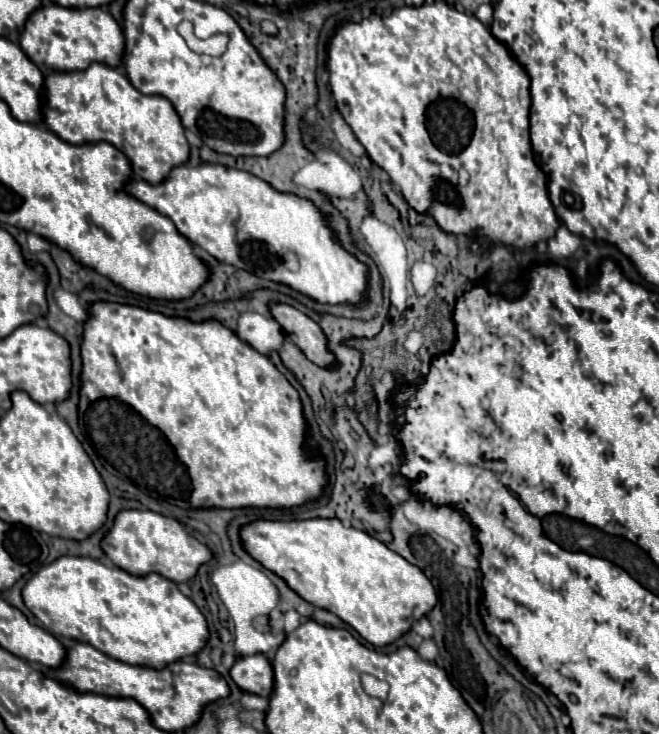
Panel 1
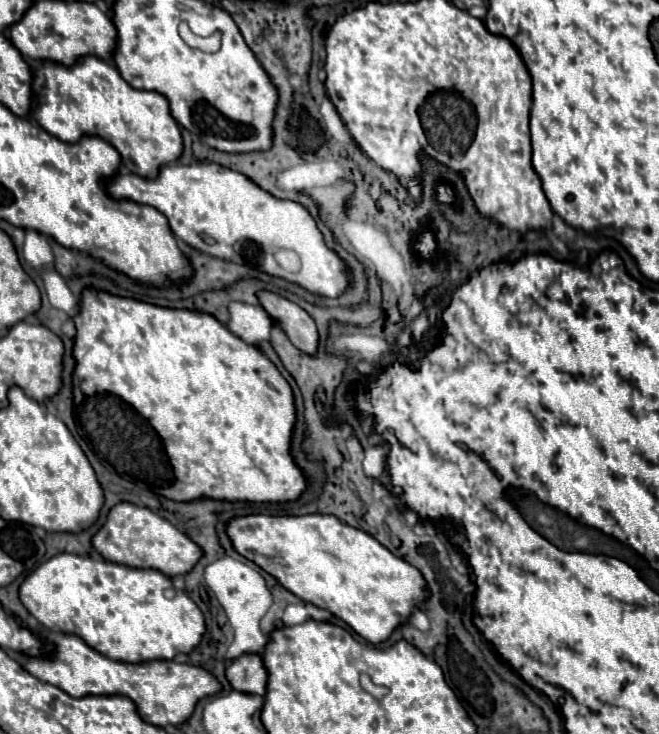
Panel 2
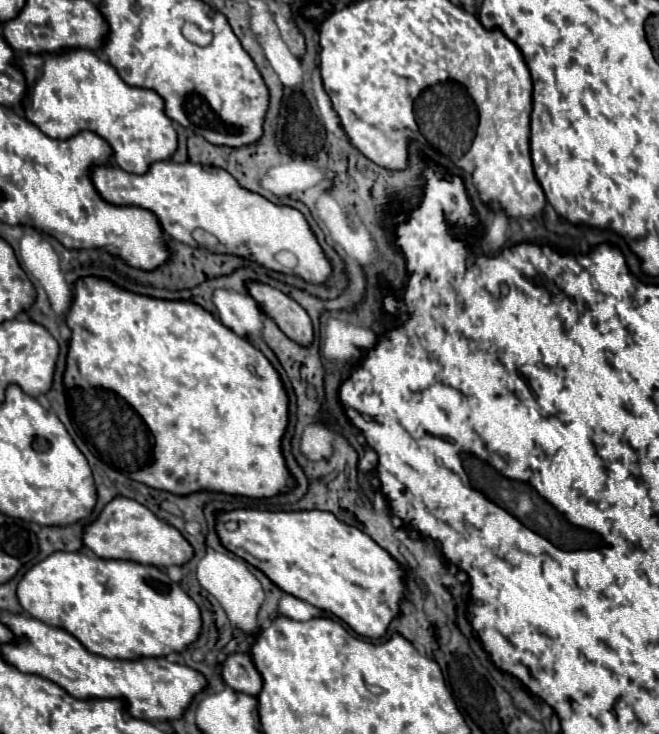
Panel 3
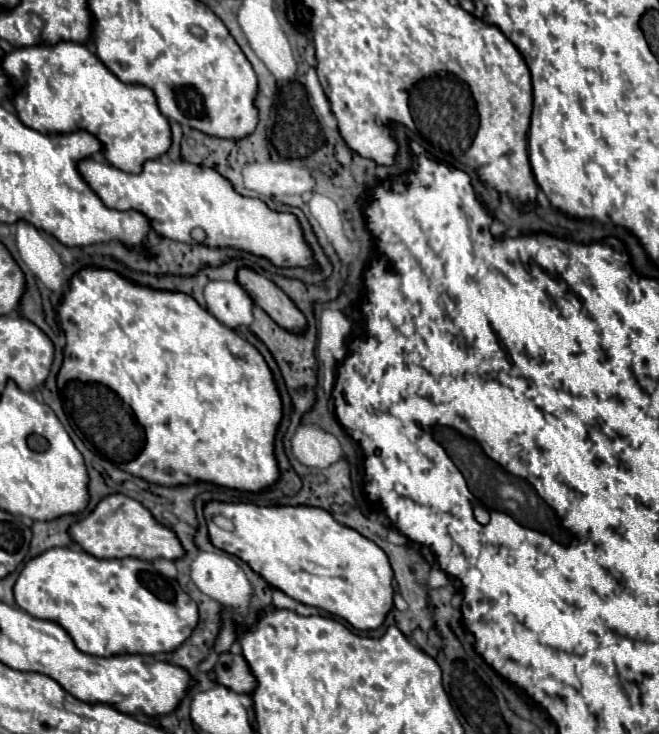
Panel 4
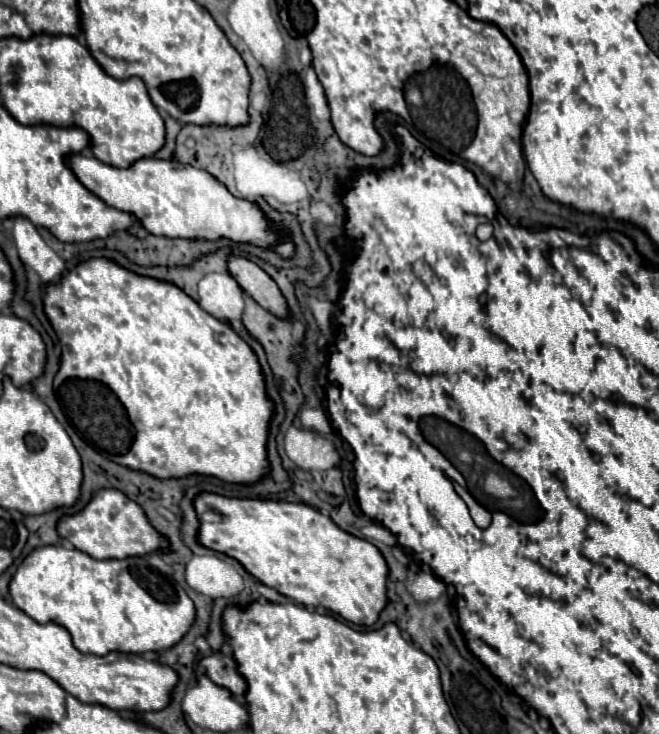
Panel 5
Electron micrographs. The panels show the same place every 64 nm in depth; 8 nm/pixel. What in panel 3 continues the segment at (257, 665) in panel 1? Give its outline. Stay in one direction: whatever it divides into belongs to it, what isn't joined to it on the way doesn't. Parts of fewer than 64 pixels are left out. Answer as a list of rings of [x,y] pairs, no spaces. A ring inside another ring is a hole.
[[[234,652],[226,656],[226,660],[222,662],[222,678],[236,692],[256,696],[262,688],[262,678],[248,654]]]

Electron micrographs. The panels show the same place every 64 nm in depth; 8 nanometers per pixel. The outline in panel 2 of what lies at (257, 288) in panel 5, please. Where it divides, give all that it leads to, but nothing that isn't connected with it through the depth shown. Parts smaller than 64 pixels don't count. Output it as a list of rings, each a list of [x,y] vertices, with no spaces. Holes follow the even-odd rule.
[[[260,290],[256,296],[258,296],[262,308],[286,332],[286,336],[290,338],[290,342],[296,348],[300,348],[306,354],[316,352],[316,348],[318,348],[318,332],[316,332],[314,320],[308,316],[306,310],[302,310],[298,304],[290,302],[288,298],[280,296],[276,292]]]

